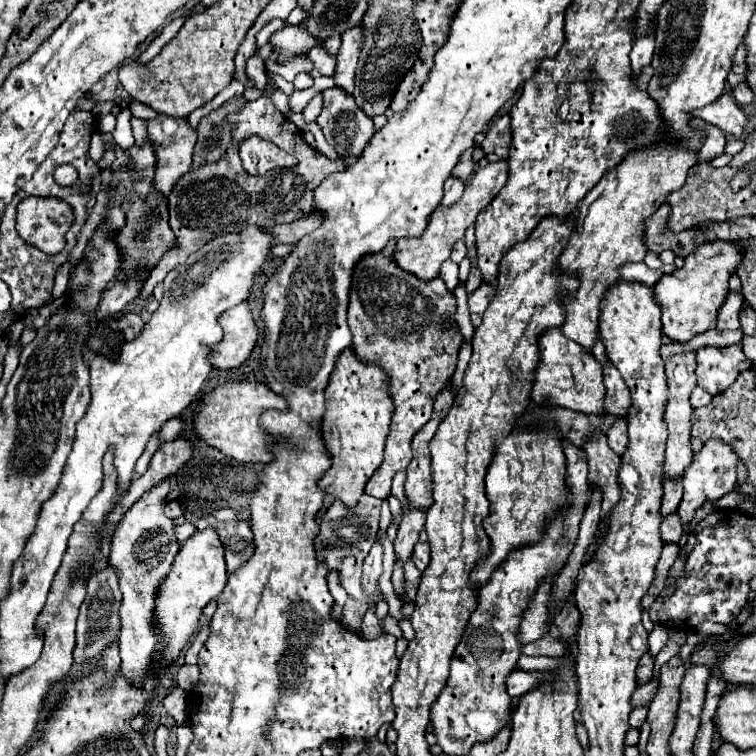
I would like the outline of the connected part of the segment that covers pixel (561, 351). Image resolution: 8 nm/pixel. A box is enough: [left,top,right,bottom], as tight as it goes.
[532,328,606,414]

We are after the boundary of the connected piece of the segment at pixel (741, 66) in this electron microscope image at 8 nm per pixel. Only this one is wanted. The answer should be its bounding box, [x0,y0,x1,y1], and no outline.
[732,46,746,74]

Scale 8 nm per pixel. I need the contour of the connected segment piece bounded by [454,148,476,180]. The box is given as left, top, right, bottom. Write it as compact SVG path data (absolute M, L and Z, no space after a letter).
M468 148L464 154L462 154L462 158L460 158L460 162L456 164L456 170L454 170L454 176L456 178L462 178L462 180L468 180L468 176L472 174L472 170L474 170L474 160L472 160L472 150L474 148Z

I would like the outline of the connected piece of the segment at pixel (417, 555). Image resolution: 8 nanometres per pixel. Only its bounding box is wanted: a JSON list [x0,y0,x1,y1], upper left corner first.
[412,542,430,572]

